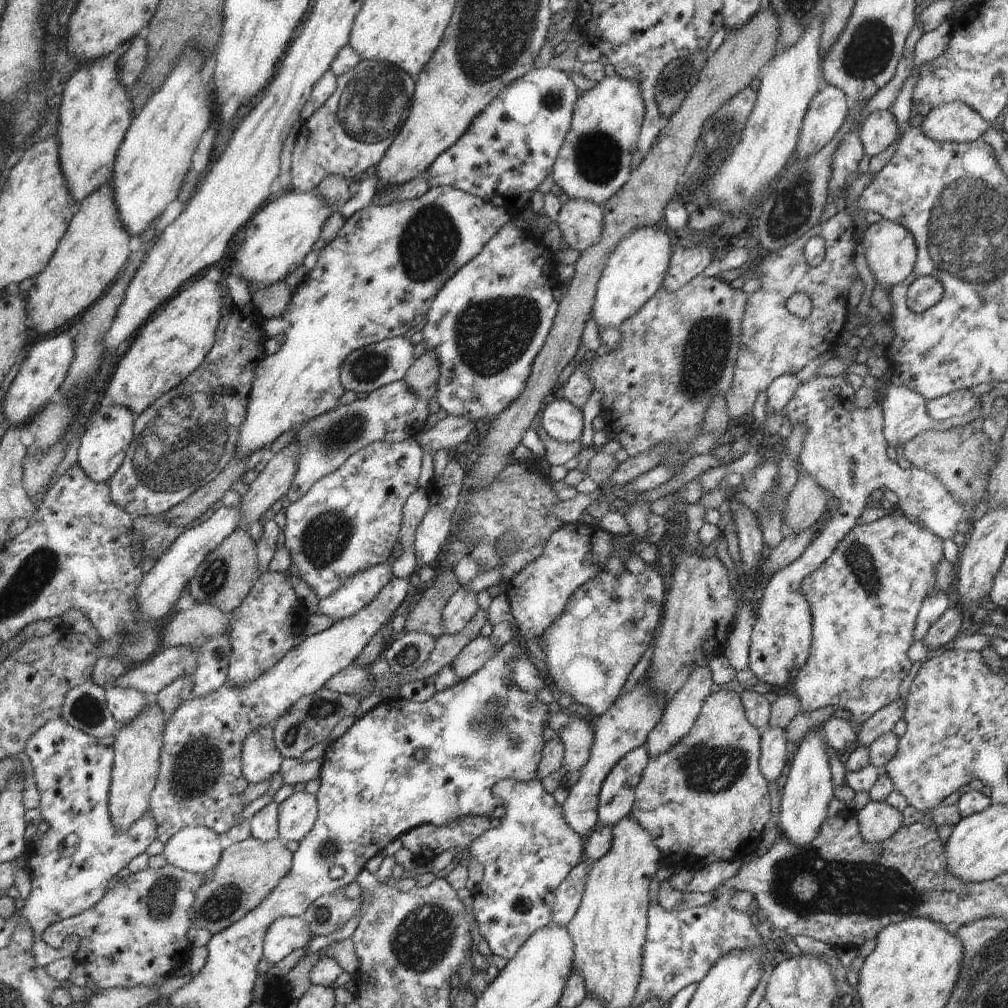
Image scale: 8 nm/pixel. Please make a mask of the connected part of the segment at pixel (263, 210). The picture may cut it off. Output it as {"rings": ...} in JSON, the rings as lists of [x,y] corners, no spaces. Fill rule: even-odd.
{"rings":[[[294,190],[282,196],[276,195],[274,200],[269,200],[260,207],[254,216],[245,224],[246,232],[241,241],[240,248],[236,252],[237,266],[240,266],[237,276],[244,280],[250,290],[252,287],[269,287],[274,283],[284,281],[291,272],[303,265],[304,258],[320,238],[321,228],[326,219],[332,215],[331,208],[316,193],[303,193]]]}

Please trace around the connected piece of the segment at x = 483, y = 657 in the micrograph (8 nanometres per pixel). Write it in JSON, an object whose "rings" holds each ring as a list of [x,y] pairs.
{"rings":[[[479,635],[462,650],[461,655],[450,666],[460,678],[469,679],[478,673],[494,654],[498,654],[498,648],[492,646],[490,637]]]}

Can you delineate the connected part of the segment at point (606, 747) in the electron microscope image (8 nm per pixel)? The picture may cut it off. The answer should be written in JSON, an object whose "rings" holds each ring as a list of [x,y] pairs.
{"rings":[[[646,678],[639,680],[633,690],[620,696],[604,714],[594,720],[592,729],[594,742],[590,748],[590,759],[582,768],[578,782],[569,788],[568,797],[562,807],[566,824],[580,836],[586,838],[598,822],[599,793],[610,770],[628,754],[643,746],[654,726],[662,717],[666,700],[660,692],[650,688]]]}

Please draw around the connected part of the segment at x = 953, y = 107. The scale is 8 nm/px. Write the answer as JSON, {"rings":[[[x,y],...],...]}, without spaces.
{"rings":[[[944,102],[930,110],[921,128],[936,142],[970,143],[983,138],[992,125],[964,102]]]}

